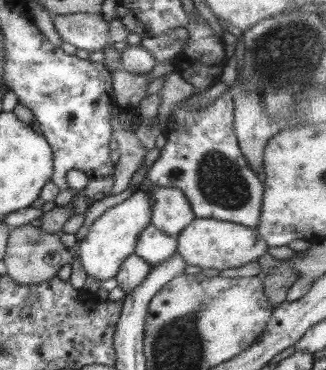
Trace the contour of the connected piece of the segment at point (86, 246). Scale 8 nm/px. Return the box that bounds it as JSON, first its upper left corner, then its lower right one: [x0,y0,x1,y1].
[78,188,153,282]

